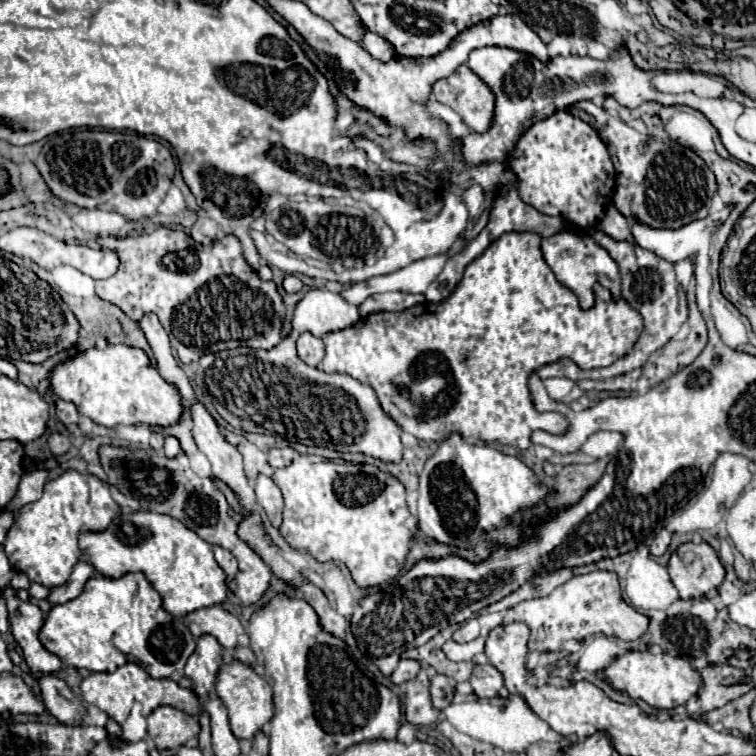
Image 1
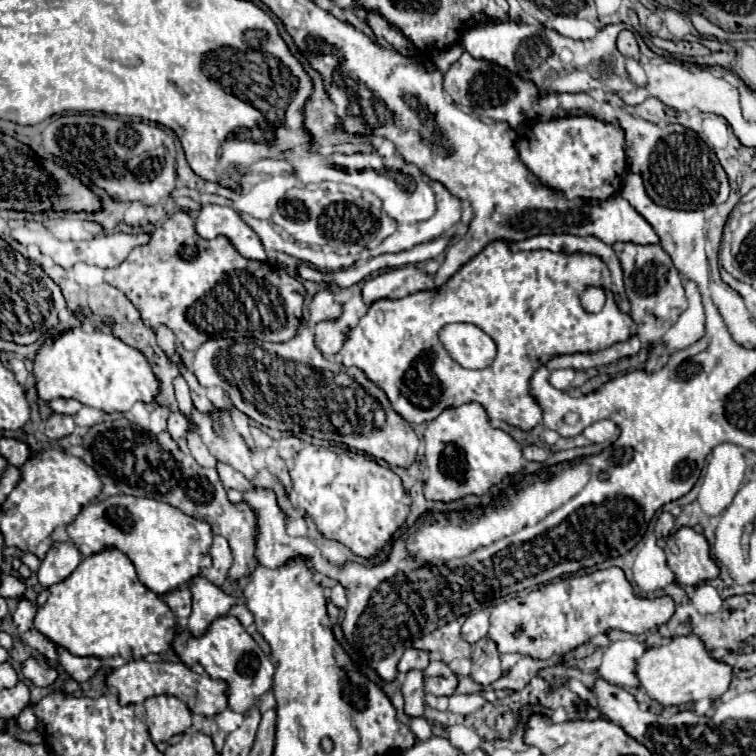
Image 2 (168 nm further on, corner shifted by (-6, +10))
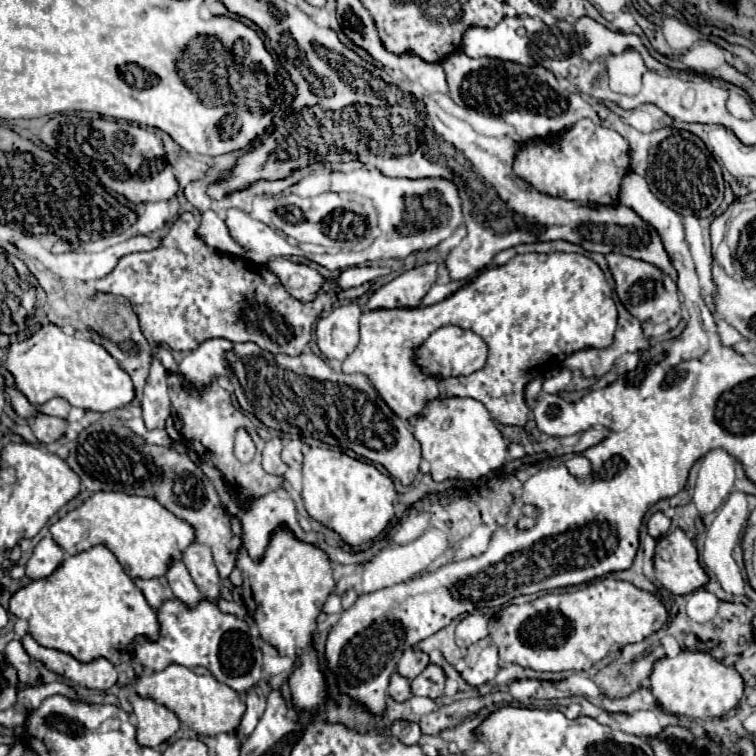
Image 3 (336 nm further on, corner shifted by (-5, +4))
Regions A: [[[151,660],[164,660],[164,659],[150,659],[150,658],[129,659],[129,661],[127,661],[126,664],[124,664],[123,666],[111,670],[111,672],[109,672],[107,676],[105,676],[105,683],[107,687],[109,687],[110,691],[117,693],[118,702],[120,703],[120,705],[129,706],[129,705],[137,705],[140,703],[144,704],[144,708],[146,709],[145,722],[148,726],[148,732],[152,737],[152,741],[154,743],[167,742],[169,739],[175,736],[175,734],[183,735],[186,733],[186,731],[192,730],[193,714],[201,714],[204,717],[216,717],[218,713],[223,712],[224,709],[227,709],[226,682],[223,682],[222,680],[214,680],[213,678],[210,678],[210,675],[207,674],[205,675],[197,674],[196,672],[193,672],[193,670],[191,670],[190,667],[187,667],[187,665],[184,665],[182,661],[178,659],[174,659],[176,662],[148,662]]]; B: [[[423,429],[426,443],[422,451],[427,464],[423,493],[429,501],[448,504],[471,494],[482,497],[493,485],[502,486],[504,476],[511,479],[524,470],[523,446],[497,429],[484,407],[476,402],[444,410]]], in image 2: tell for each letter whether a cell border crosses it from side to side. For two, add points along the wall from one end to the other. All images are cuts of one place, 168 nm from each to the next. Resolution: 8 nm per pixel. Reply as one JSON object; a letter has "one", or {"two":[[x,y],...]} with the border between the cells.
{"A":{"two":[[142,702],[152,695],[175,695],[193,713]]},"B":"one"}

